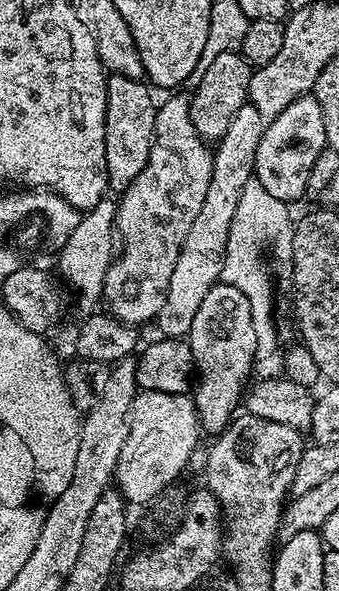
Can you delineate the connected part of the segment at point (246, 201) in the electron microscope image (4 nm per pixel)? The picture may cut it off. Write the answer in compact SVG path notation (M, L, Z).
M248 181L246 187L242 187L238 211L234 211L234 223L230 223L224 266L220 272L220 281L230 287L238 287L238 291L242 291L250 303L250 315L254 319L256 332L256 360L260 363L272 361L275 357L277 360L282 349L282 344L276 338L276 321L272 318L272 281L264 266L264 248L271 241L278 240L284 228L289 228L288 209L289 206L274 199L274 195L270 195L260 181Z

